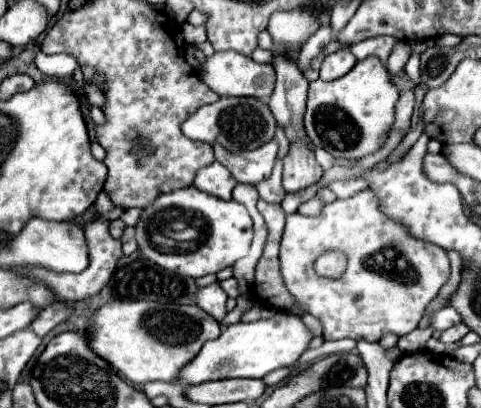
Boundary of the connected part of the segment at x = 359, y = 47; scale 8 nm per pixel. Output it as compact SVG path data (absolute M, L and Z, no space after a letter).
M377 36L368 38L364 42L358 42L358 44L352 44L350 46L350 52L358 58L358 60L364 60L368 56L378 56L382 60L382 64L386 64L388 56L392 54L392 48L398 40L392 36Z

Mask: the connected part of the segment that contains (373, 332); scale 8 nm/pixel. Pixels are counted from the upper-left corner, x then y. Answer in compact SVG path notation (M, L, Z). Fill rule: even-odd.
M364 190L354 194L352 198L326 204L318 216L300 216L298 212L290 214L286 218L286 228L280 244L280 272L288 292L296 298L296 304L304 312L320 320L324 340L364 338L368 342L378 342L386 332L406 336L418 326L426 306L438 296L440 288L448 282L450 262L444 250L432 246L430 242L408 236L402 226L396 226L396 222L384 216L378 206L376 194L372 194L372 190ZM328 250L338 250L348 258L346 270L340 278L326 278L316 274L314 270L316 258Z

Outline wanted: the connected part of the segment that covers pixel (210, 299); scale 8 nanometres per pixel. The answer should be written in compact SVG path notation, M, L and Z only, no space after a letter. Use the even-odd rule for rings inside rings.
M218 282L198 290L198 306L200 306L202 310L206 310L206 312L208 312L216 322L220 322L220 324L222 324L224 316L228 314L228 310L226 310L226 298L228 298L228 296L226 296L226 292L218 286Z

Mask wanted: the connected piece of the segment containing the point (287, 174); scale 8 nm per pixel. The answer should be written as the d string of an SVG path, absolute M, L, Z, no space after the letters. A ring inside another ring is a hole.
M290 146L284 160L284 190L288 194L300 192L322 178L322 168L318 166L314 152L306 146Z

